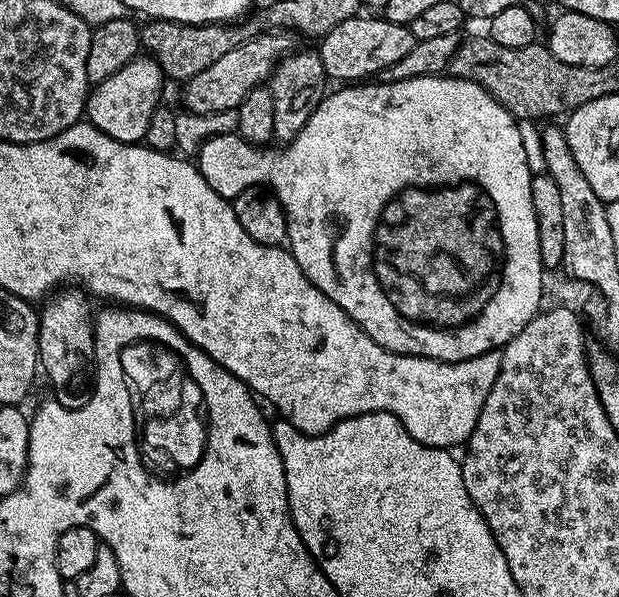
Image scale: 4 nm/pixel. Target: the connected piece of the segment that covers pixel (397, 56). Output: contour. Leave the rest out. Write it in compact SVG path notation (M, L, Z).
M354 17L343 21L343 25L335 25L320 40L319 54L323 61L323 69L330 80L365 81L376 76L378 71L387 69L387 65L395 65L406 53L411 53L414 37L404 23L393 23L390 19L361 19Z

